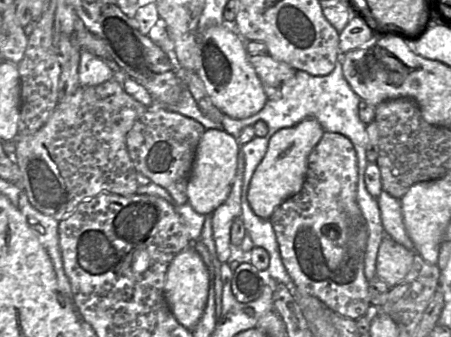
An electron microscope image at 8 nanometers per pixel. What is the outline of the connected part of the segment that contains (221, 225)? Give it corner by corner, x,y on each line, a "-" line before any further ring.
240,145
237,157
237,170
231,191
224,203
212,213
212,236
217,259
222,264
228,262
236,254
236,249
230,244
230,232
235,218
241,216
243,176
244,154

